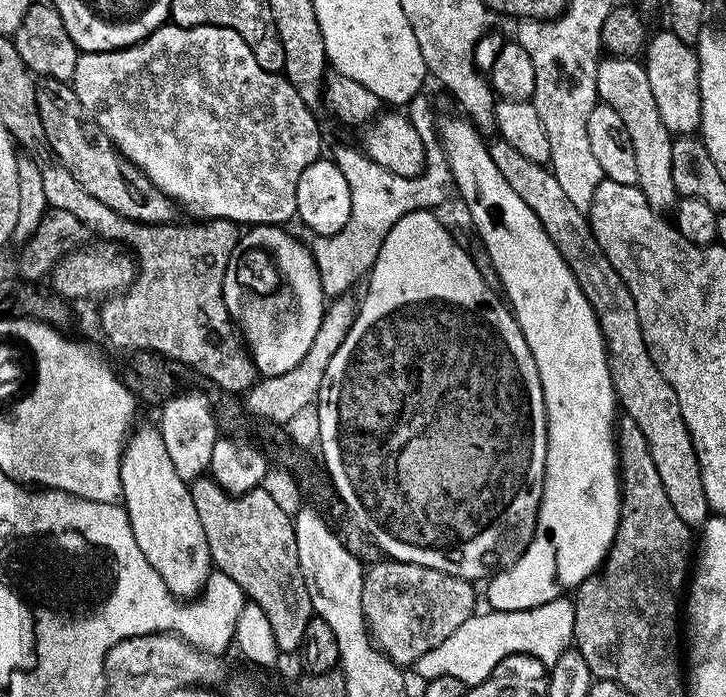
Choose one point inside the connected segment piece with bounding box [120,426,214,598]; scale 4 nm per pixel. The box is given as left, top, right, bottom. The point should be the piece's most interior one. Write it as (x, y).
(160, 506)

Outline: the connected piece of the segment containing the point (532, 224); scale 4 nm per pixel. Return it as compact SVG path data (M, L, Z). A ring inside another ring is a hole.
M466 118L448 120L445 124L443 121L440 128L441 139L447 139L448 144L452 144L452 161L448 164L452 168L452 182L455 191L457 193L460 191L460 196L464 199L464 204L468 207L473 222L476 223L476 232L480 235L479 243L490 254L492 265L496 268L496 279L499 287L504 287L505 293L503 292L503 295L506 297L507 303L512 309L512 314L516 317L518 326L526 338L526 346L530 346L532 357L538 366L538 378L542 382L544 413L548 415L548 449L546 450L546 466L544 467L544 489L540 499L540 513L536 516L536 533L532 535L532 541L528 544L527 550L509 568L503 568L501 572L491 577L486 584L486 587L488 587L487 607L491 611L517 612L518 610L537 608L551 600L561 599L565 594L579 588L584 579L591 576L604 563L604 559L608 557L608 551L612 549L612 543L616 541L616 527L620 521L620 498L622 495L620 491L620 473L618 471L616 432L614 431L618 424L618 401L616 387L612 385L612 371L608 365L608 350L604 346L604 336L600 333L600 323L596 320L596 315L586 298L586 294L582 294L570 266L566 266L562 254L554 246L554 242L550 242L550 238L546 234L542 222L534 214L534 210L530 210L530 206L526 206L526 202L522 202L522 198L518 198L518 193L510 187L509 183L506 182L506 178L498 170L498 165L494 162L494 158L490 156L488 144L486 140L483 140L482 136L483 133Z

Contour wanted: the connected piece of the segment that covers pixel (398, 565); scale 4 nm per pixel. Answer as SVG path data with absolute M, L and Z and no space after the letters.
M386 558L365 571L362 608L371 639L388 659L402 668L440 648L455 630L475 615L476 594L471 581L458 580L432 567Z

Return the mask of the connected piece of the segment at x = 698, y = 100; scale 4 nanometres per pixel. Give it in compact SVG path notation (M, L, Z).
M665 30L651 37L646 45L646 55L642 63L650 78L650 88L654 90L654 102L658 102L658 112L662 114L668 131L673 134L692 134L701 127L704 114L704 100L700 96L700 58L695 47L687 39Z

